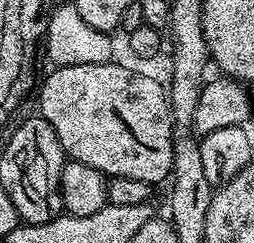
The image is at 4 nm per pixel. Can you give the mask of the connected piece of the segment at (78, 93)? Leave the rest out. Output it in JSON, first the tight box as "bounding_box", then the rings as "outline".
{"bounding_box":[37,61,173,185],"outline":[[[112,61],[109,63],[98,63],[97,65],[69,65],[68,67],[55,67],[51,69],[51,72],[47,75],[47,80],[40,82],[37,87],[37,95],[39,91],[39,111],[38,114],[45,120],[50,127],[53,129],[53,133],[57,133],[57,141],[63,146],[63,153],[64,156],[68,160],[77,162],[77,163],[84,163],[85,165],[93,165],[93,169],[97,169],[101,174],[108,176],[108,177],[134,177],[136,181],[145,181],[146,183],[152,185],[158,185],[159,182],[166,180],[168,176],[171,174],[171,162],[173,161],[173,124],[171,121],[171,105],[169,102],[169,95],[168,92],[165,90],[164,84],[163,87],[161,84],[158,83],[157,80],[154,79],[151,75],[142,75],[139,71],[130,71],[127,67],[122,67],[118,61]]]}

